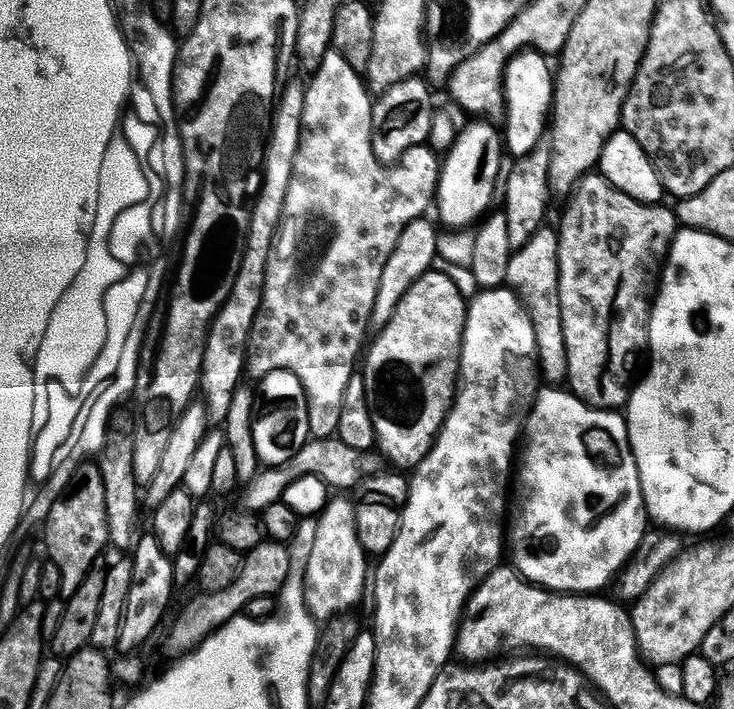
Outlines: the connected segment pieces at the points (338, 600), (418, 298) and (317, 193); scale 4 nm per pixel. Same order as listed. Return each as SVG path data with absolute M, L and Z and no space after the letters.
M329 499L316 520L314 546L308 555L308 564L304 568L304 598L309 615L317 622L327 622L338 616L351 613L352 607L364 596L364 587L370 584L370 557L365 552L362 542L358 538L356 519L351 499Z
M429 272L402 298L388 324L379 329L380 337L371 341L362 364L366 402L374 422L376 448L396 470L415 470L436 443L440 427L446 422L460 379L460 351L464 341L464 320L468 317L466 296L444 272Z
M329 50L324 59L318 64L316 77L313 78L309 84L306 84L306 91L304 93L304 123L300 130L300 145L298 146L298 154L294 158L294 170L292 171L292 177L290 178L290 190L286 194L286 206L284 207L284 216L280 219L280 226L278 229L278 235L276 238L276 247L272 249L272 257L268 259L268 273L266 274L266 290L264 291L264 297L262 298L262 306L260 307L260 313L256 315L256 321L252 327L252 336L248 340L248 354L250 357L250 368L257 372L257 377L263 378L268 373L274 370L282 370L283 368L287 372L292 372L302 382L304 392L308 396L308 410L312 413L312 423L315 431L320 434L324 434L327 430L335 429L338 418L342 414L342 406L344 405L344 395L346 394L346 386L350 386L350 378L357 375L358 372L358 361L361 359L362 353L366 348L366 340L364 344L364 335L367 334L368 328L372 324L372 311L376 305L376 299L378 298L378 286L382 282L382 270L386 270L386 262L390 262L390 254L394 254L394 246L398 246L398 238L402 238L402 230L406 230L406 226L410 226L410 222L421 219L425 215L424 212L428 207L433 207L434 201L438 196L438 159L437 153L433 151L431 147L421 146L419 148L412 148L407 154L407 158L400 161L398 164L386 165L382 162L378 162L378 158L374 158L374 150L372 149L372 105L374 103L373 97L370 95L370 89L362 79L361 73L356 72L350 66L350 62L346 62L346 58L342 58L342 54L338 54L335 50Z

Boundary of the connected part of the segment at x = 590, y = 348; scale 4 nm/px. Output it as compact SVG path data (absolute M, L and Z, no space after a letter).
M599 174L581 177L571 189L568 209L558 223L560 237L560 305L562 334L566 338L568 363L567 387L591 408L624 410L628 406L628 359L632 352L648 343L650 301L658 284L668 250L678 231L678 221L671 207L643 204L622 194Z

